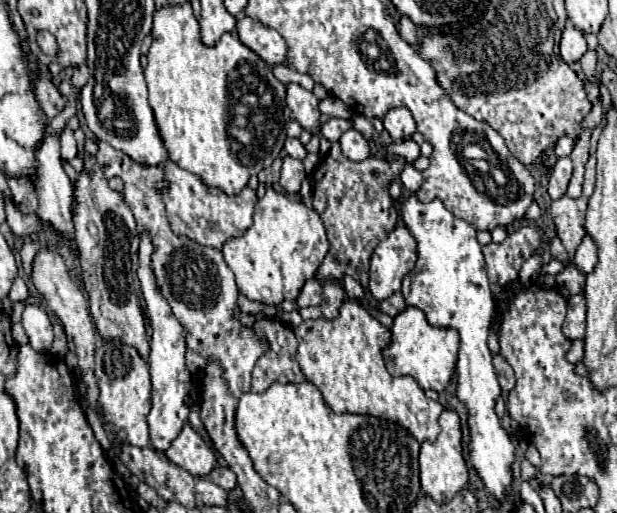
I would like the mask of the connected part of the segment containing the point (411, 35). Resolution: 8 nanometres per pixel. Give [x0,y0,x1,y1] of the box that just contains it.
[398,17,418,47]

